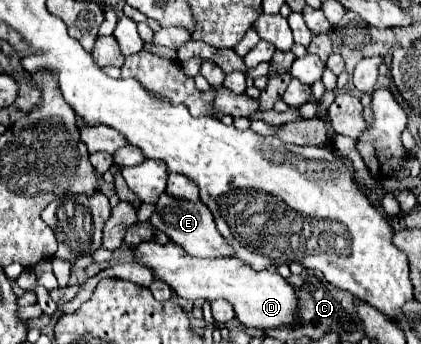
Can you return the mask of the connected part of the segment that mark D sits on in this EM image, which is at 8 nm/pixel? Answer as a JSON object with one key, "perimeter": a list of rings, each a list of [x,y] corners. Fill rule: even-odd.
{"perimeter":[[[143,242],[133,248],[137,262],[149,266],[159,280],[165,280],[181,298],[187,300],[227,300],[233,310],[237,310],[237,318],[245,328],[299,328],[301,314],[299,314],[299,294],[295,286],[291,286],[283,276],[271,274],[269,270],[255,272],[253,268],[245,266],[237,258],[195,258],[185,254],[185,250],[173,242],[157,244],[157,242]]]}

